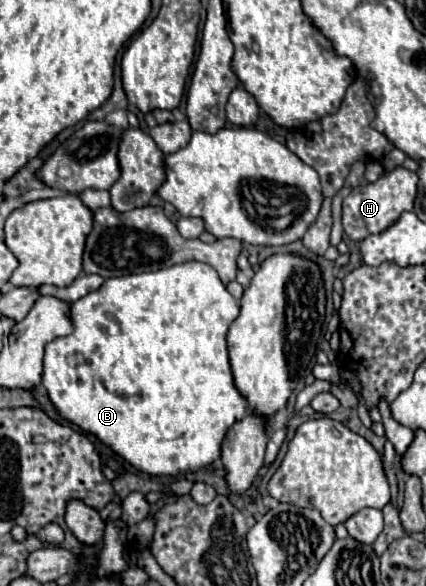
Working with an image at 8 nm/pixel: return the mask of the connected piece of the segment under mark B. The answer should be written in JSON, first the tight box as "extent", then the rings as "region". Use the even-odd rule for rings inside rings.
{"extent":[41,262,247,476],"region":[[[183,262],[183,264],[171,266],[165,270],[157,270],[157,272],[109,278],[109,280],[105,280],[105,284],[99,290],[89,292],[87,296],[69,304],[69,318],[71,318],[75,330],[73,330],[73,334],[55,338],[53,342],[49,342],[45,346],[41,384],[47,390],[47,396],[53,404],[53,408],[59,412],[59,416],[77,424],[81,430],[95,434],[103,444],[107,444],[115,454],[119,454],[139,472],[145,472],[151,476],[179,476],[185,472],[197,472],[219,458],[221,442],[223,442],[229,426],[233,426],[233,422],[237,422],[237,418],[245,418],[245,414],[247,414],[247,400],[237,392],[237,388],[233,384],[229,358],[227,358],[227,342],[225,342],[227,330],[233,324],[233,320],[237,318],[237,314],[239,314],[239,304],[221,284],[217,272],[205,262]]]}

